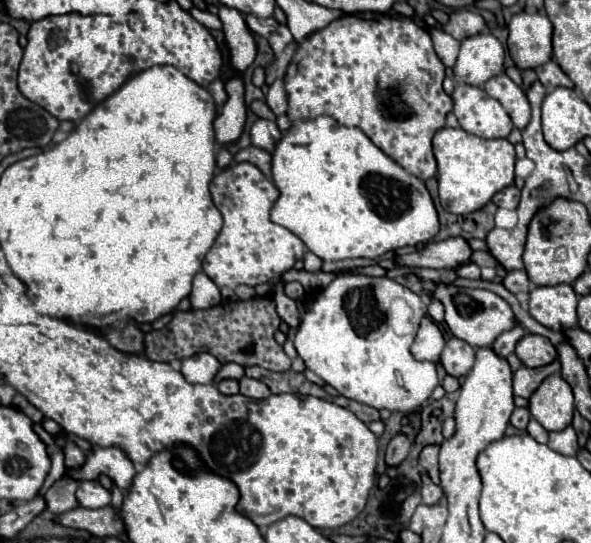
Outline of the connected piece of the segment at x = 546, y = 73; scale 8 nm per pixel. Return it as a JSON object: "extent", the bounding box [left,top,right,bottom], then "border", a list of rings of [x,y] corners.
{"extent":[536,60,574,88],"border":[[[554,60],[546,62],[544,66],[538,66],[538,68],[536,68],[536,74],[538,74],[538,80],[540,80],[546,88],[556,88],[556,86],[574,88],[574,82],[562,72],[562,68],[560,68]]]}

